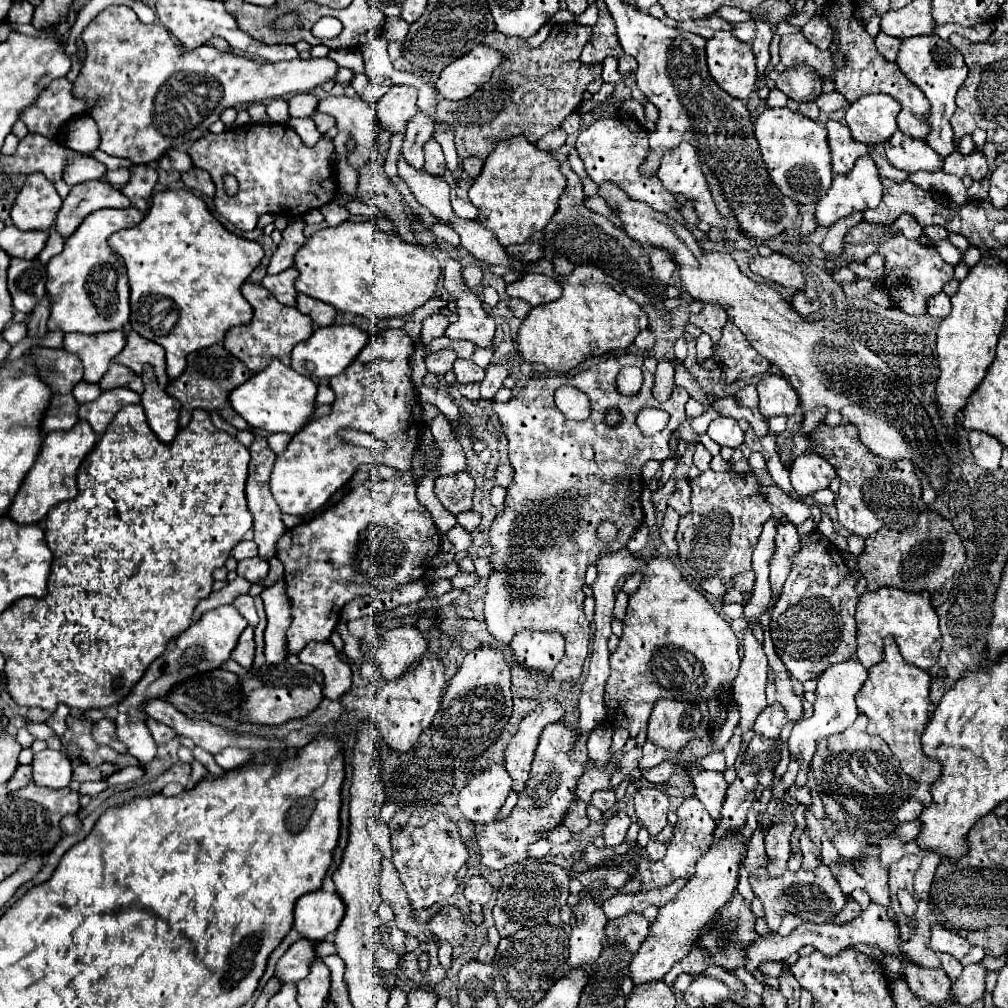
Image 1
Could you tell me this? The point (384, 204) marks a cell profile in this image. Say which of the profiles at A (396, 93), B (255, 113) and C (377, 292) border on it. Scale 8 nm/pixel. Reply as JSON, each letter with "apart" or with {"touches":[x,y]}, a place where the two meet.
{"A":{"touches":[386,128]},"B":"apart","C":{"touches":[407,241]}}

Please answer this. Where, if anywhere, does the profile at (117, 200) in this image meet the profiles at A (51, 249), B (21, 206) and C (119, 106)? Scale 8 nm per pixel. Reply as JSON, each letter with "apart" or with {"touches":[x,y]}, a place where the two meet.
{"A":{"touches":[59,232]},"B":{"touches":[58,211]},"C":"apart"}

